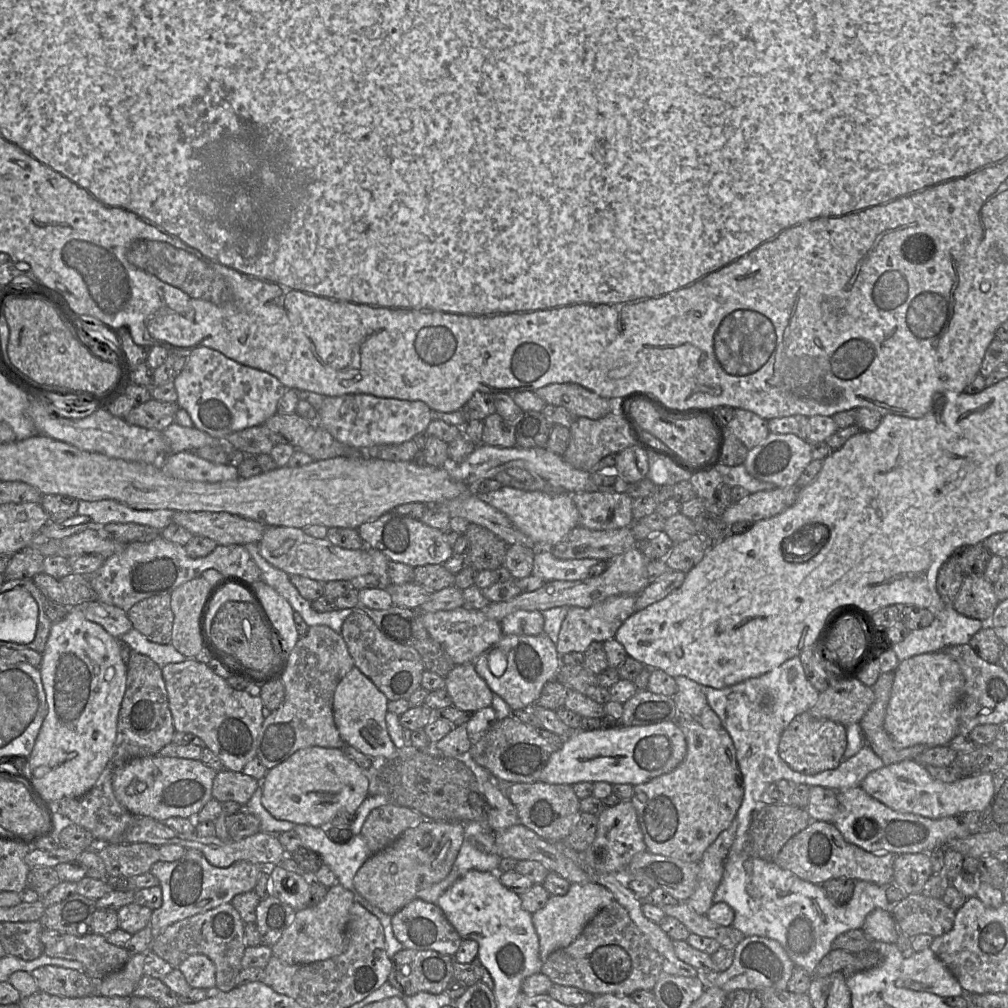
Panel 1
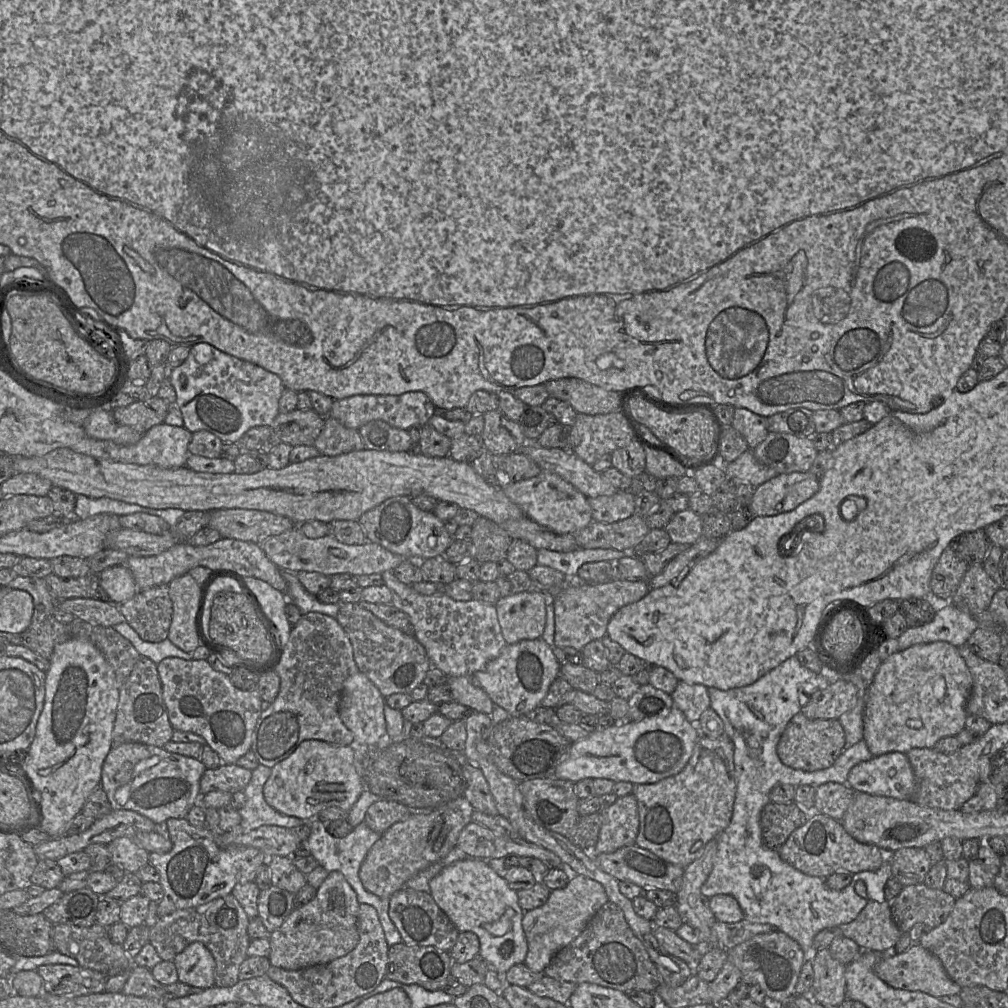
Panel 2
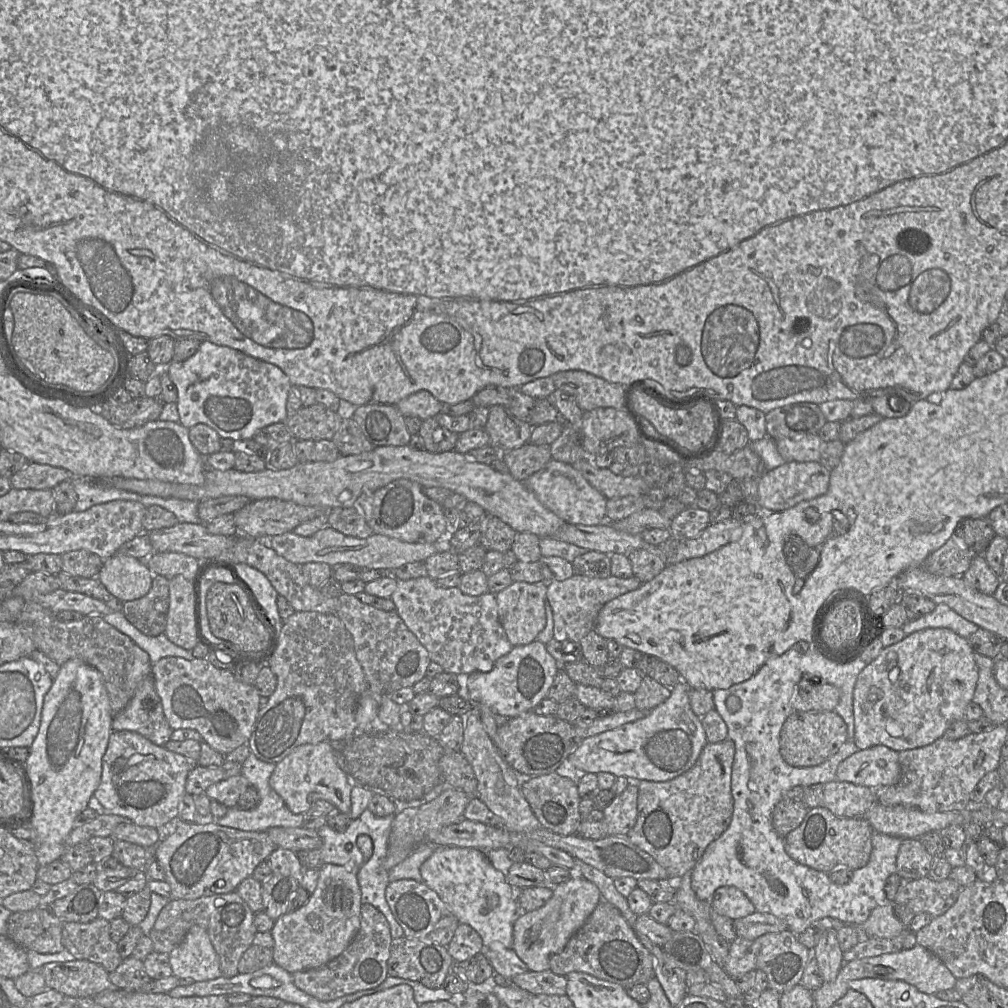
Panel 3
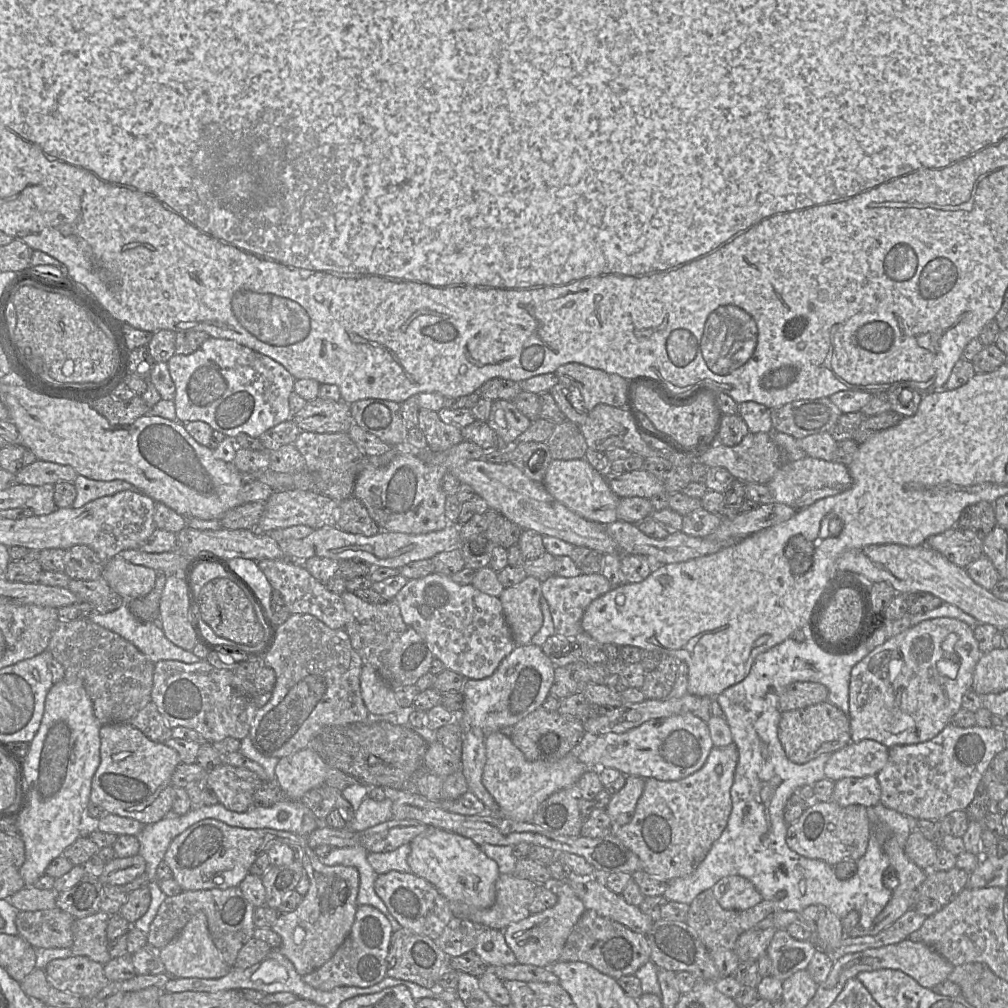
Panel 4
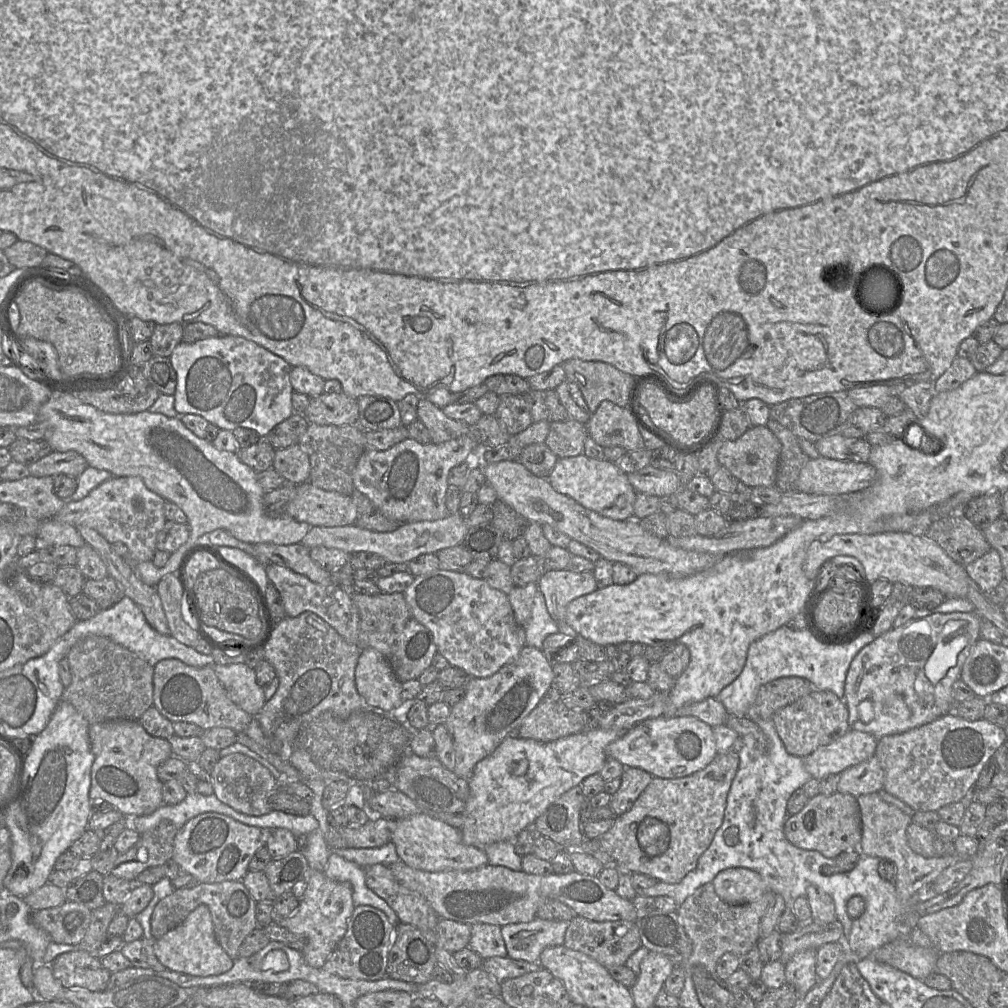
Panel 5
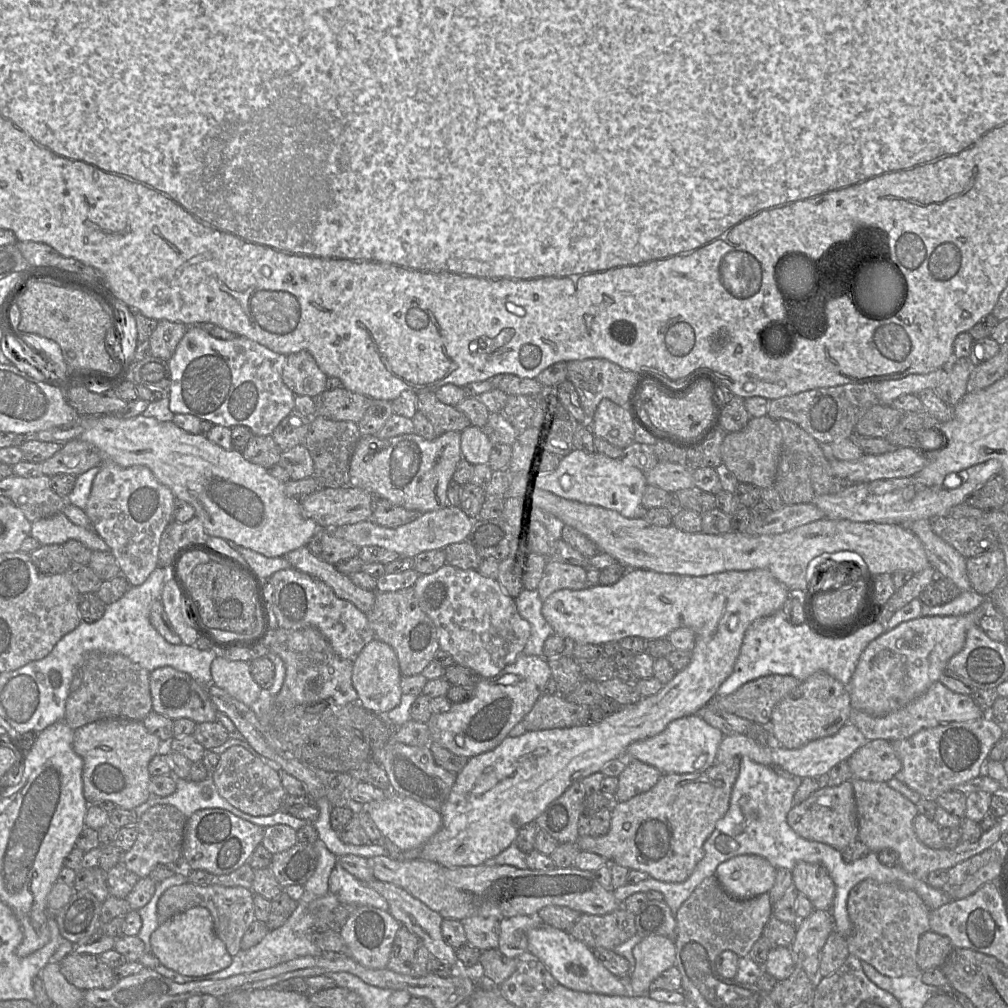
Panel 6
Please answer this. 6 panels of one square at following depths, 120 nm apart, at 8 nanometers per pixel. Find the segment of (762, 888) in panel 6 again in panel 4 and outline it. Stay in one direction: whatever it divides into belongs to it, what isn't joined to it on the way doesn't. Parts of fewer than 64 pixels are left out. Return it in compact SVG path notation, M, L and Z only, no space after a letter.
M738 875L719 880L713 887L713 893L721 907L727 910L747 910L763 900L752 882Z

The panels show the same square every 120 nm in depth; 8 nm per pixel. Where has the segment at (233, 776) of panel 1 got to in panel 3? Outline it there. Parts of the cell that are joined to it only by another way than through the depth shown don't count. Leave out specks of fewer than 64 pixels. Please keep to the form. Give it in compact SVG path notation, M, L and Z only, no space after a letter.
M226 760L219 767L196 765L187 776L185 790L190 795L205 793L211 785L241 773L242 767L240 763Z

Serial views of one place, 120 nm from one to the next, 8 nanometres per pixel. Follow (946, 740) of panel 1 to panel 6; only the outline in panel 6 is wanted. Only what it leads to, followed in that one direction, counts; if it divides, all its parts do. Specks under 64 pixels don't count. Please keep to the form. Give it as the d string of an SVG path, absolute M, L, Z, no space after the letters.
M986 598L973 611L959 616L919 616L887 629L876 639L872 640L861 653L852 678L847 686L850 694L851 707L873 716L883 716L894 712L917 696L924 693L933 683L939 681L947 668L951 657L964 646L966 633L974 625L979 625L980 619L993 612L994 606Z

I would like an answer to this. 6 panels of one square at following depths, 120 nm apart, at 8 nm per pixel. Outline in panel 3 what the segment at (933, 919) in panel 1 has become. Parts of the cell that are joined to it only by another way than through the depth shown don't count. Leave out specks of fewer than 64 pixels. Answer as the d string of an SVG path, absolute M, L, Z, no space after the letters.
M927 876L903 881L892 904L896 916L906 927L919 913L928 913L933 918L944 914L954 905L961 889L959 883L950 878L934 881Z

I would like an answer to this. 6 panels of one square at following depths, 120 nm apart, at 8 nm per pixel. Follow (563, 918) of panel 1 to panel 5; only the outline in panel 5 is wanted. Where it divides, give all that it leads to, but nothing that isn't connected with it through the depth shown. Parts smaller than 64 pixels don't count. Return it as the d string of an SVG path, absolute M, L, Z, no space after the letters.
M536 917L530 922L502 926L501 932L508 957L538 963L545 948L564 945L570 922Z

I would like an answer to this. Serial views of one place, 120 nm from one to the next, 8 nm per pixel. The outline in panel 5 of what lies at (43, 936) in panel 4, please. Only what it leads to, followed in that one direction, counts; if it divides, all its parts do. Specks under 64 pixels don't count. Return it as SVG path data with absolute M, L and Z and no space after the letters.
M71 901L54 908L34 911L31 922L47 932L52 942L77 946L88 930L92 911Z

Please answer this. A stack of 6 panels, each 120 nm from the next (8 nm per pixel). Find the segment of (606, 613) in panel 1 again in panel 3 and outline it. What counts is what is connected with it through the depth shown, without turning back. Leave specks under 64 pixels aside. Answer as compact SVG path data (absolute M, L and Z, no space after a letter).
M575 574L566 580L548 583L547 599L554 620L553 638L557 641L580 643L583 637L594 630L597 616L607 602L636 590L641 584L642 582L635 576L628 579L612 575L607 578L590 578Z

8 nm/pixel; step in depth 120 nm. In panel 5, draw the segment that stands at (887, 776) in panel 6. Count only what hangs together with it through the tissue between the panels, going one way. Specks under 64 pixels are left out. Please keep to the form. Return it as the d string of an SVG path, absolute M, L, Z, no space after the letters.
M875 755L858 765L847 768L839 775L837 791L855 798L878 793L884 786L884 771Z

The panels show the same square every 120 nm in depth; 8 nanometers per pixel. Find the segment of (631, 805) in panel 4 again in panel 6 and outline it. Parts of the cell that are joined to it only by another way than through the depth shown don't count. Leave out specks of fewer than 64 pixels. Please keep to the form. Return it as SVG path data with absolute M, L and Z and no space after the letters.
M626 759L626 767L618 776L618 788L612 803L625 802L653 788L663 773L636 759Z

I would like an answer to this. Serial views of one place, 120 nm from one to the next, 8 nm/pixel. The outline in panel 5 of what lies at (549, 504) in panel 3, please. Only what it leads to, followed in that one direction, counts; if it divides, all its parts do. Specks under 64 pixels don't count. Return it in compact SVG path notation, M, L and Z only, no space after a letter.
M584 453L573 457L558 458L547 479L557 492L602 516L613 520L634 519L637 492L630 484L627 474L619 469L617 463L606 459L593 459Z

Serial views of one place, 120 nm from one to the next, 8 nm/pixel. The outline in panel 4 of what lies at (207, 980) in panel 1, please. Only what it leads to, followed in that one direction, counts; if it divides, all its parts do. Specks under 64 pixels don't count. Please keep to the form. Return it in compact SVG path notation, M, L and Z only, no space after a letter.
M202 911L195 913L181 932L160 949L160 958L166 973L176 978L218 979L227 975L231 970L211 939L207 917Z

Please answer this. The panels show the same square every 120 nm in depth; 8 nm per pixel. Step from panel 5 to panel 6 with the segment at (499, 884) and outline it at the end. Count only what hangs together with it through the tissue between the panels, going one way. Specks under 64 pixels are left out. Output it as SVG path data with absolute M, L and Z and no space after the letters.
M376 856L367 859L372 868L374 878L394 884L414 898L424 903L431 910L439 913L442 918L462 921L473 916L493 917L498 921L514 916L537 916L546 906L564 906L581 914L605 915L622 907L612 890L604 888L594 873L587 870L573 868L558 868L553 870L519 869L511 865L484 864L478 866L445 867L441 864L423 860L397 860L389 856Z

